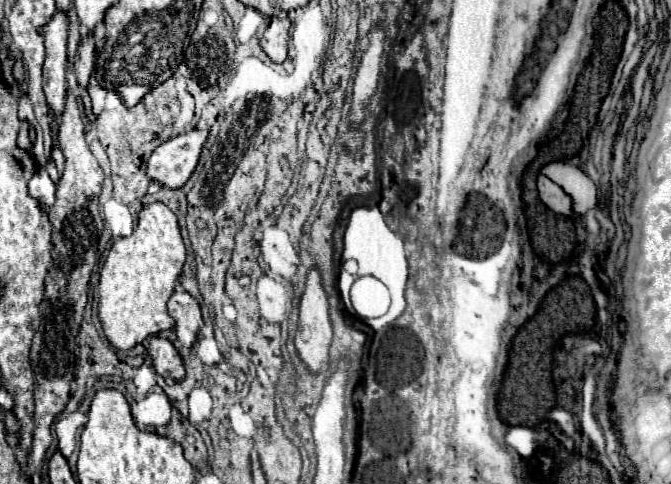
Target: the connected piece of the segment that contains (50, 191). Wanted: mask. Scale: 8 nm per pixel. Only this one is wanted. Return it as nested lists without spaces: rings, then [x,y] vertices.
[[[39,168],[35,172],[35,176],[29,180],[29,194],[33,198],[37,198],[43,206],[47,206],[47,208],[53,206],[53,202],[55,202],[55,184],[49,178],[45,168]]]

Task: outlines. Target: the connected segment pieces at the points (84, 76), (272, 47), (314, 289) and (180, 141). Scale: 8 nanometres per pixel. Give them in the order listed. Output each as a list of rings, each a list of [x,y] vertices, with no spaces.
[[[87,34],[81,40],[79,50],[77,50],[77,58],[73,62],[79,86],[83,86],[83,88],[89,86],[89,78],[93,74],[93,66],[95,66],[95,38],[93,38],[93,34]]]
[[[273,16],[269,28],[261,38],[261,46],[273,62],[285,62],[287,42],[289,42],[291,20],[287,16]]]
[[[313,266],[307,272],[305,292],[303,292],[301,304],[299,304],[299,328],[297,328],[297,336],[295,336],[297,352],[311,372],[321,372],[325,368],[325,364],[329,362],[331,338],[333,338],[333,334],[331,334],[331,320],[329,320],[329,302],[327,302],[323,284],[321,284],[321,272],[317,266]]]
[[[191,130],[157,146],[147,162],[147,176],[161,186],[181,188],[193,174],[207,130]]]

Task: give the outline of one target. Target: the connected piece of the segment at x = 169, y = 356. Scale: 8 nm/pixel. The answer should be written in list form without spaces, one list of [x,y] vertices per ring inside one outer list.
[[[159,336],[149,338],[147,342],[147,352],[153,358],[153,366],[155,370],[163,376],[163,378],[171,378],[171,380],[181,380],[185,376],[185,368],[183,368],[183,360],[179,356],[179,352],[175,350],[175,346]]]

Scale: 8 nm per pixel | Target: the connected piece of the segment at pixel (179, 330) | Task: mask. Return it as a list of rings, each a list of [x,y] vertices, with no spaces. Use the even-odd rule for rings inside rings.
[[[175,290],[167,302],[167,310],[175,320],[175,332],[181,346],[191,348],[203,326],[199,302],[185,290]]]

